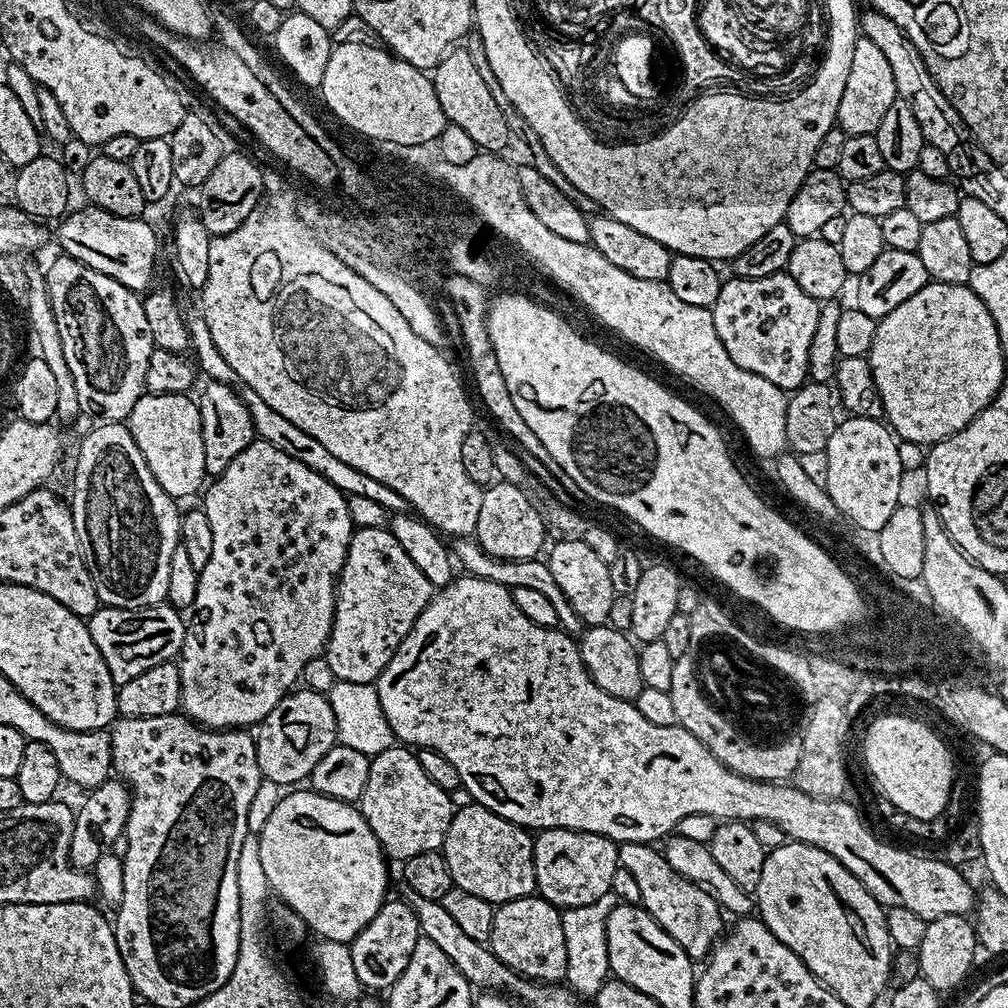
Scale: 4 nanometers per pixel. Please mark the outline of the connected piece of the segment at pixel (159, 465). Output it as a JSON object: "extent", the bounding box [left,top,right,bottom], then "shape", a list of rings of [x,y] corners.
{"extent":[126,392,206,498],"shape":[[[175,392],[145,394],[134,402],[134,410],[126,421],[138,450],[142,450],[142,458],[146,458],[146,466],[150,466],[162,490],[173,498],[192,496],[196,491],[199,493],[206,480],[200,406],[190,397]]]}

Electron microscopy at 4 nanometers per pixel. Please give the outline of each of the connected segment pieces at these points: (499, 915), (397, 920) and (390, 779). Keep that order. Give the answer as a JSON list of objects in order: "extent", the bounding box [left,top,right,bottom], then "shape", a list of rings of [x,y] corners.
[{"extent":[490,894,568,982],"shape":[[[539,894],[523,896],[499,905],[494,914],[490,947],[513,972],[533,982],[560,982],[568,975],[566,934],[562,934],[561,909]]]},{"extent":[350,899,422,989],"shape":[[[385,899],[384,905],[370,918],[370,922],[350,942],[354,958],[354,974],[358,974],[361,989],[391,989],[394,982],[406,970],[406,962],[410,962],[410,954],[414,954],[414,946],[422,935],[416,911],[408,905],[407,899]]]},{"extent":[358,746,454,862],"shape":[[[393,746],[371,757],[371,762],[370,778],[366,778],[366,790],[359,798],[358,807],[370,830],[378,838],[380,847],[397,862],[409,860],[414,854],[443,849],[446,830],[450,826],[454,811],[453,797],[444,792],[442,786],[438,786],[438,782],[434,782],[434,778],[426,774],[426,770],[422,770],[419,755],[407,747]]]}]

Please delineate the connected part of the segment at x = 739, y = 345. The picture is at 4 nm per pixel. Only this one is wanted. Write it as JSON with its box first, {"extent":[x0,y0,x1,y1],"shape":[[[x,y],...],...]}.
{"extent":[712,271,820,394],"shape":[[[787,271],[775,272],[766,278],[750,278],[742,280],[739,278],[725,279],[720,285],[720,293],[718,294],[718,302],[714,302],[712,307],[712,317],[714,318],[714,330],[718,330],[718,338],[722,342],[722,346],[726,346],[726,354],[730,354],[730,358],[742,370],[758,374],[762,378],[766,378],[766,382],[770,382],[774,386],[778,386],[785,394],[791,394],[796,389],[803,386],[809,379],[808,363],[810,362],[810,342],[814,342],[814,330],[818,330],[818,314],[820,313],[820,304],[810,298],[810,294],[806,294],[806,290],[802,290],[802,286],[798,286],[798,282],[794,282],[794,278],[788,276]]]}

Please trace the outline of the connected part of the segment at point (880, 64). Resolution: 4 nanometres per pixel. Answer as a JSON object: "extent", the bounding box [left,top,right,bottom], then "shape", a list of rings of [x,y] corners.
{"extent":[836,34,897,137],"shape":[[[863,34],[857,35],[854,42],[854,58],[850,62],[850,74],[846,77],[846,90],[842,90],[842,102],[838,102],[836,124],[847,137],[858,134],[873,135],[878,130],[882,118],[886,118],[886,110],[897,100],[894,74],[890,70],[890,62],[886,62],[886,54],[870,42]]]}

